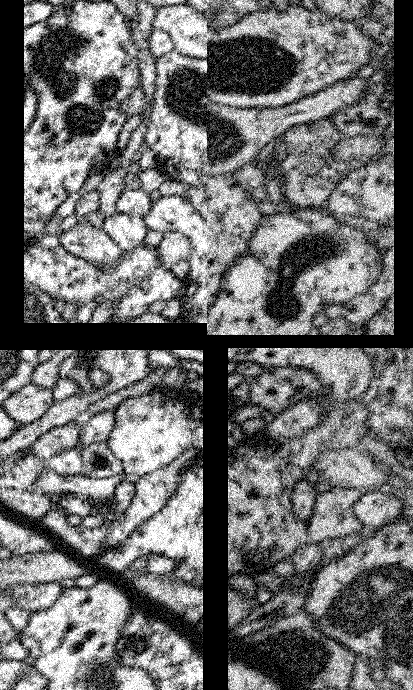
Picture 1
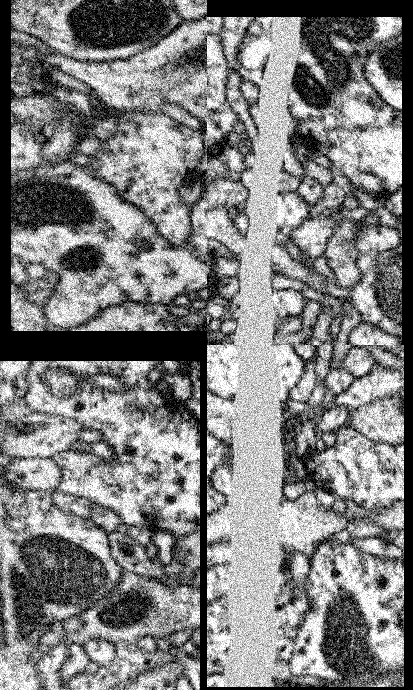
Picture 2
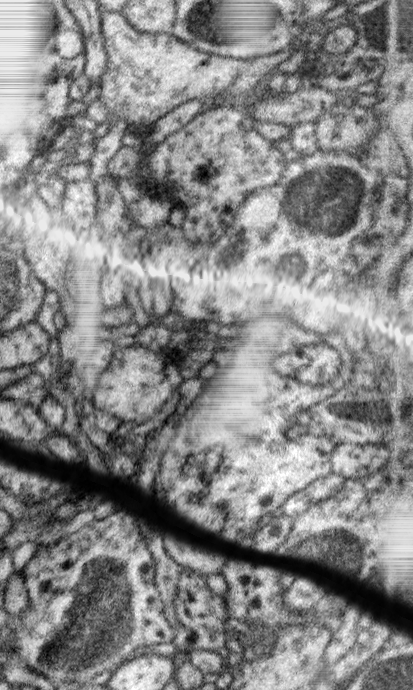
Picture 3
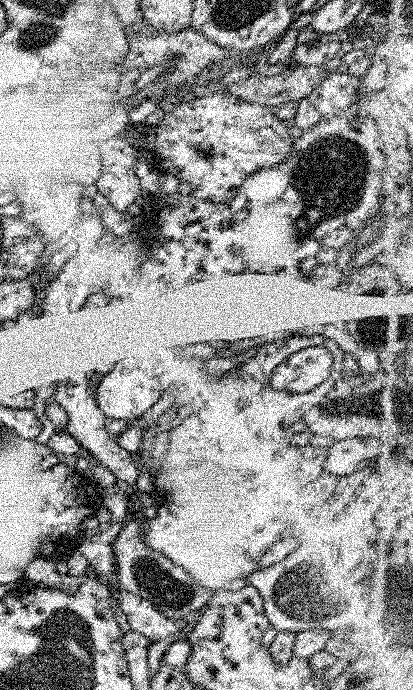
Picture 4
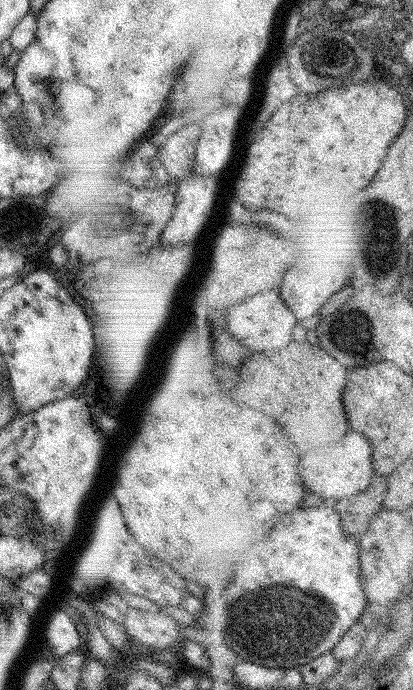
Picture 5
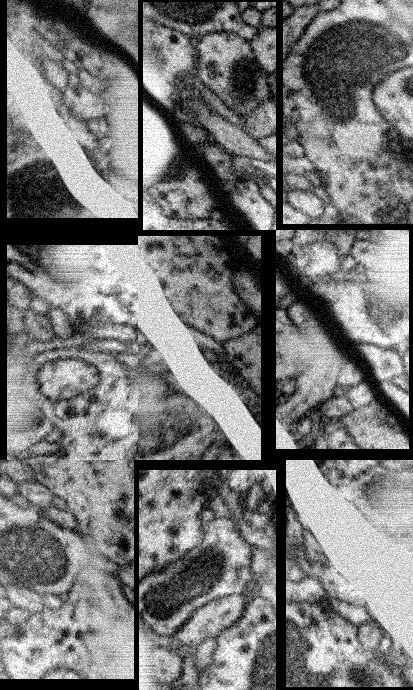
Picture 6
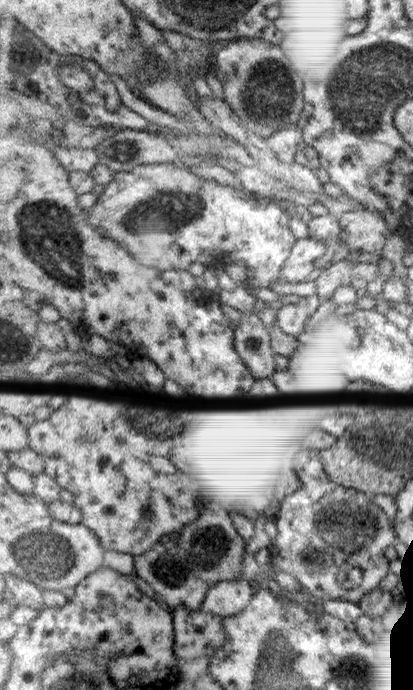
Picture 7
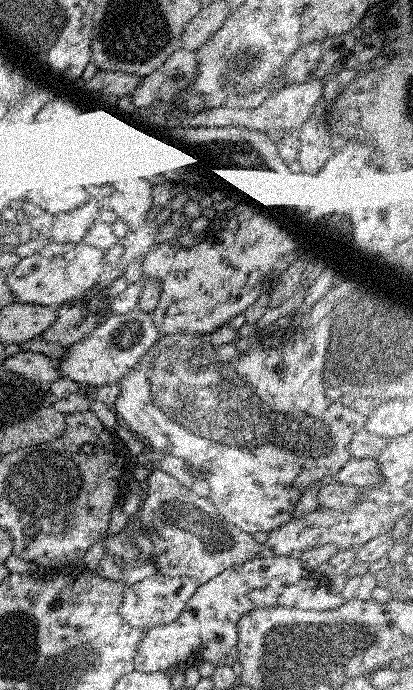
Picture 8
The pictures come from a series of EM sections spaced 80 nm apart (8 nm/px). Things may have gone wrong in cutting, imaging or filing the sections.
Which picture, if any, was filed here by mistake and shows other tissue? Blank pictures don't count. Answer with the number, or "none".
5

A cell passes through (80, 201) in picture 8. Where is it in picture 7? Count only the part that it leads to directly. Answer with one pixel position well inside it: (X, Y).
(349, 102)

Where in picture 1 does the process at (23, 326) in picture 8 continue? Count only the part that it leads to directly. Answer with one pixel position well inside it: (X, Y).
(28, 404)

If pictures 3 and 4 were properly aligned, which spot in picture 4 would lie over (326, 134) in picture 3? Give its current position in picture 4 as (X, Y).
(330, 106)

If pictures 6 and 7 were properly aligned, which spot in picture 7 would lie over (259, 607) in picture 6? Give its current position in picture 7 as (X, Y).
(255, 599)

